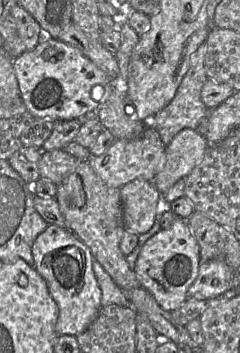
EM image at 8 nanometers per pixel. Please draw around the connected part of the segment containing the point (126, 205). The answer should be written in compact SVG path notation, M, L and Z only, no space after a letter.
M135 179L120 188L125 229L141 235L150 230L158 216L160 193L154 183Z

